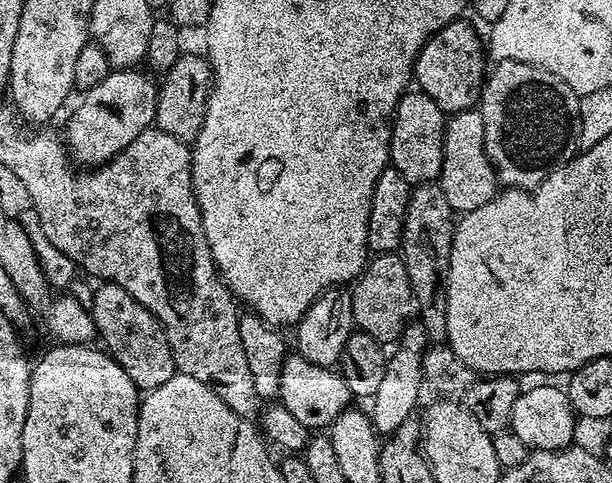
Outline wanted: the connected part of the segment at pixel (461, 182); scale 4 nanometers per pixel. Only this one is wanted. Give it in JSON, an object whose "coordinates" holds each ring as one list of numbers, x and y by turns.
{"coordinates":[[479,110,457,111,447,116,442,141,442,169,438,180,453,213,473,211,498,193,496,170,486,157,484,126]]}

